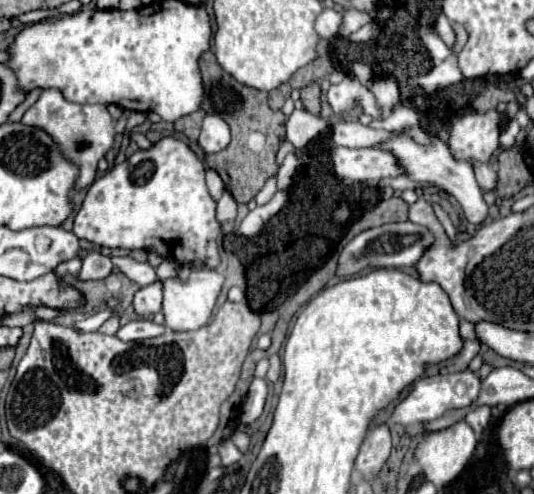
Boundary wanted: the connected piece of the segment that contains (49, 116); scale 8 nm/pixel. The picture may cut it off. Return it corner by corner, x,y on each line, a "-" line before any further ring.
45,89
43,95
25,111
21,123
47,131
47,135
55,139
59,151
63,151
63,157
79,167
79,179
75,181
75,191
81,191
93,183
97,173
97,161
103,159
107,151
113,147
117,133
115,121
111,119
105,105
69,103
59,89

